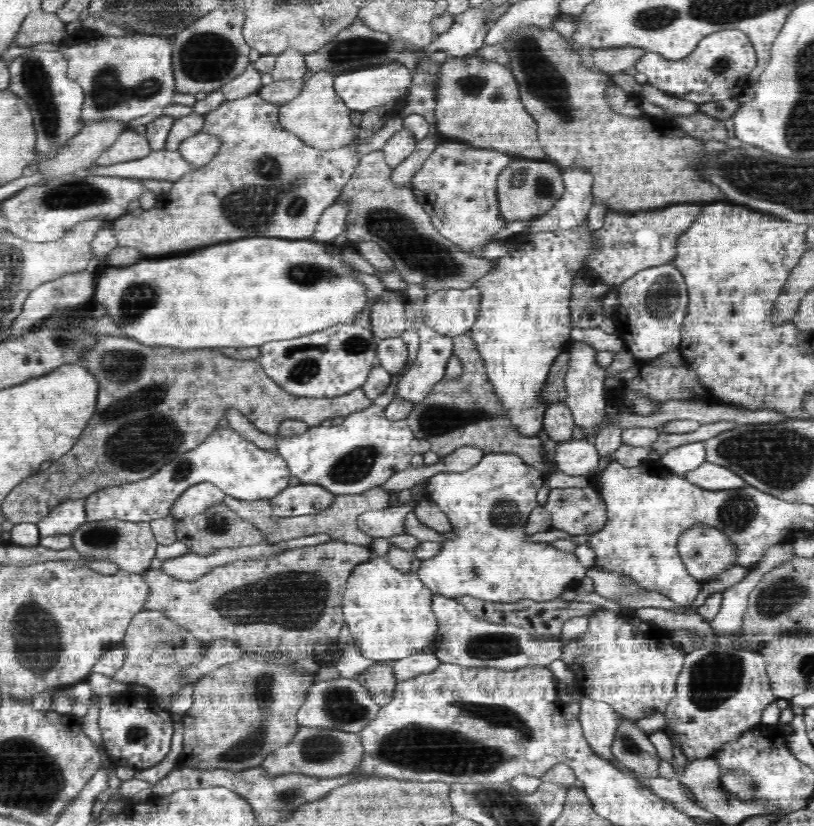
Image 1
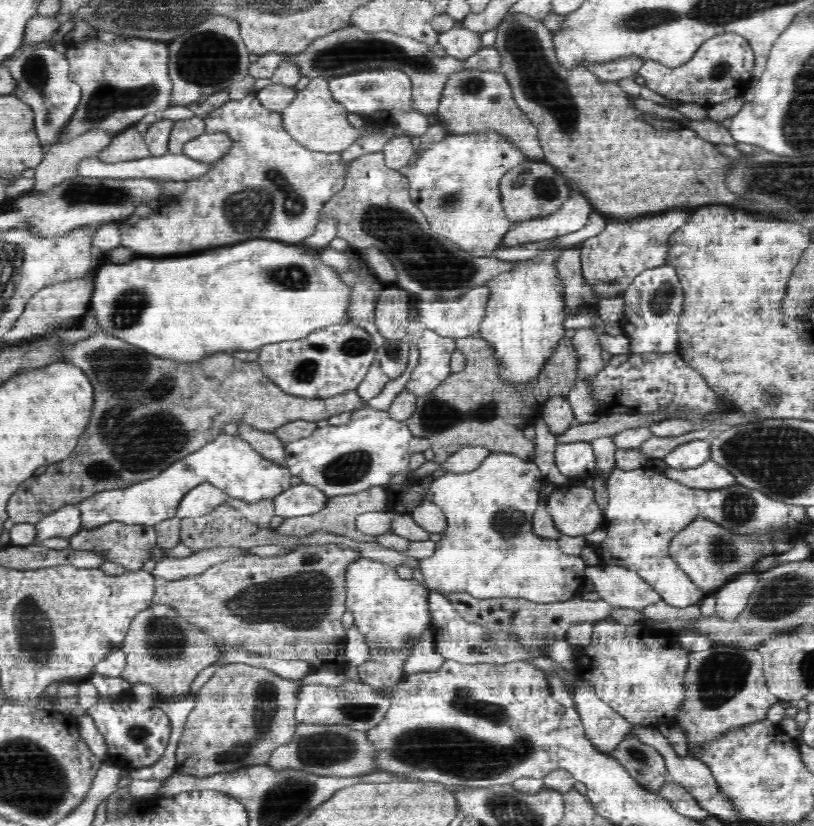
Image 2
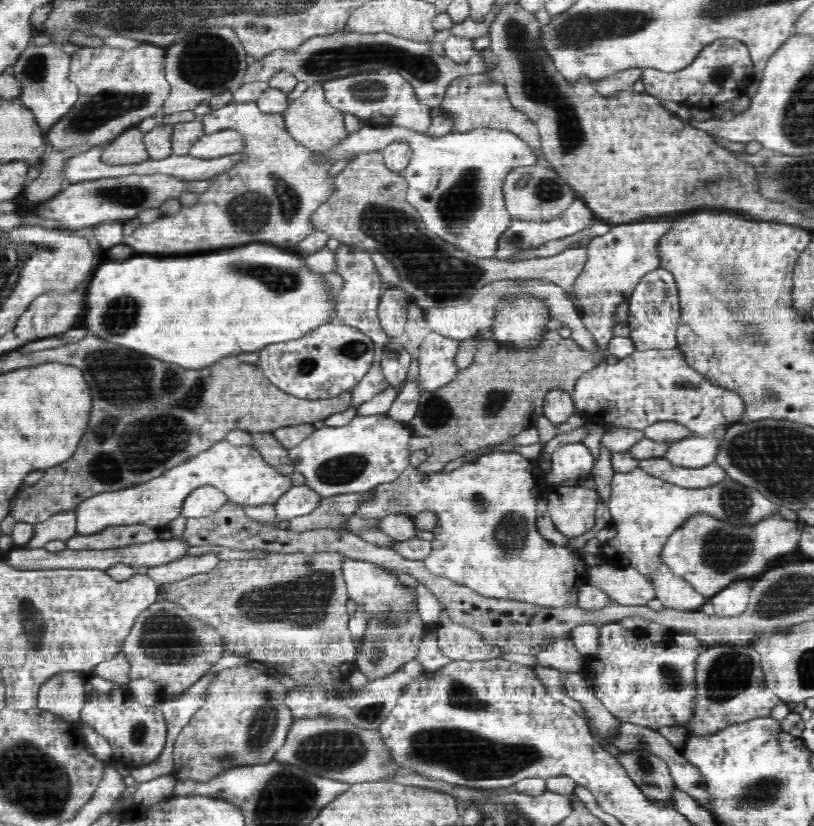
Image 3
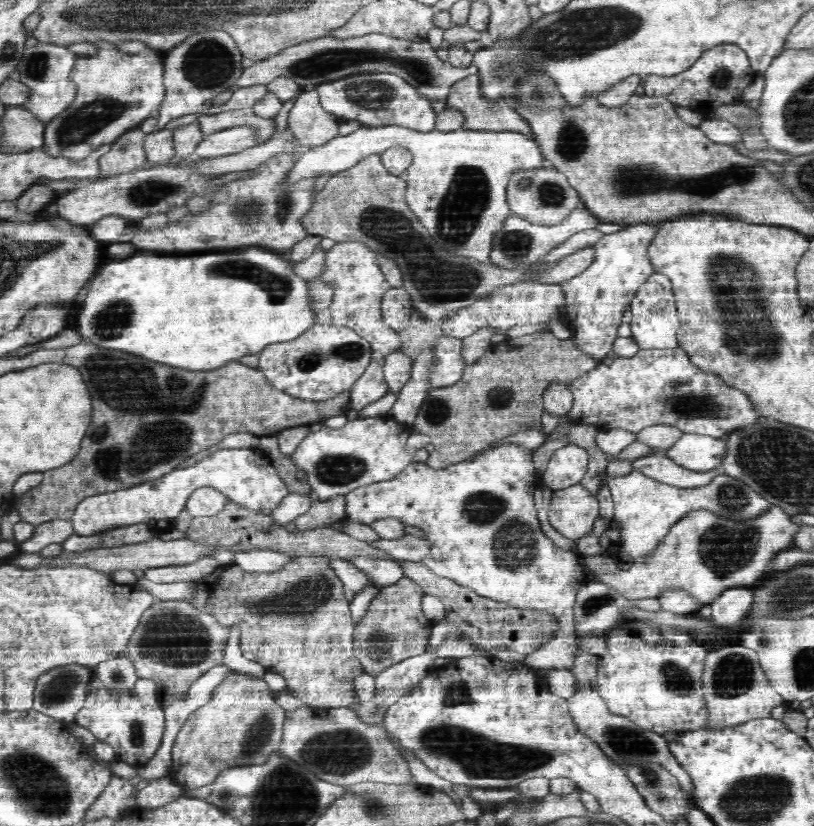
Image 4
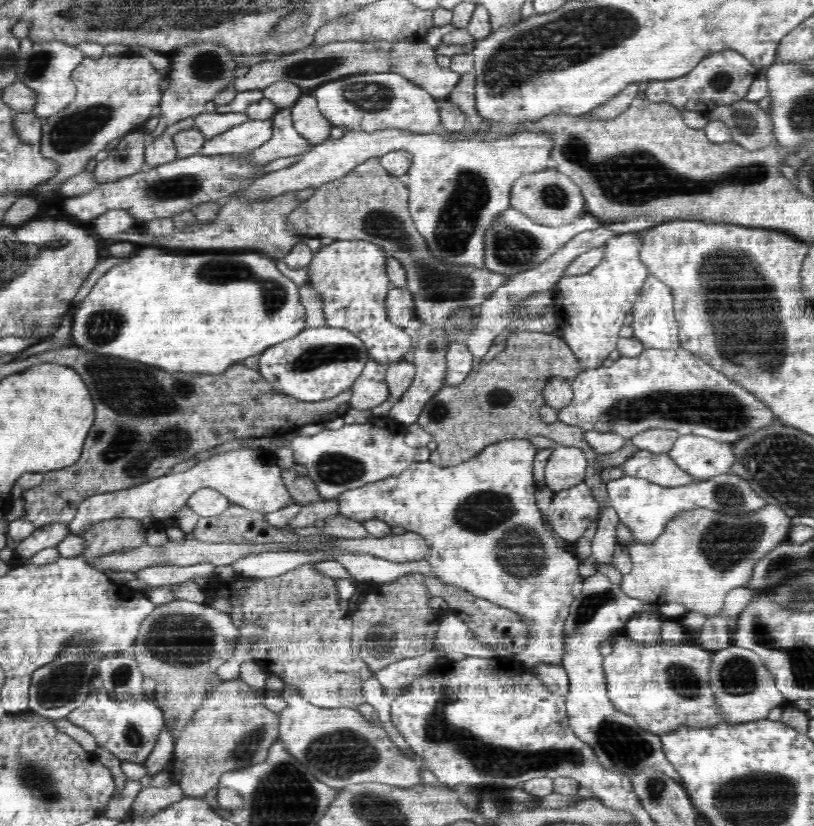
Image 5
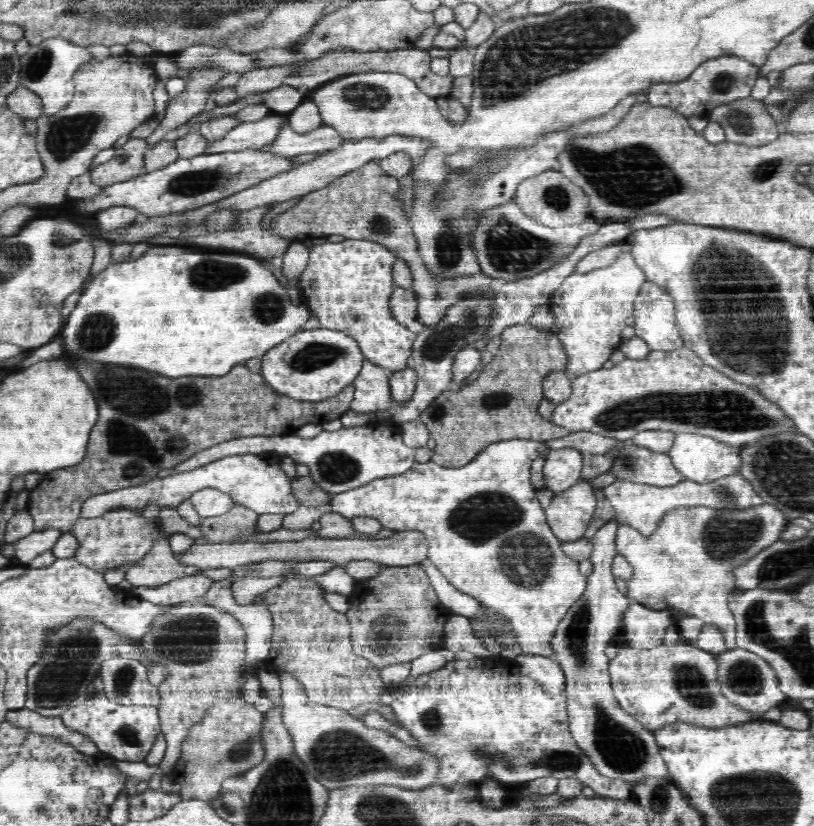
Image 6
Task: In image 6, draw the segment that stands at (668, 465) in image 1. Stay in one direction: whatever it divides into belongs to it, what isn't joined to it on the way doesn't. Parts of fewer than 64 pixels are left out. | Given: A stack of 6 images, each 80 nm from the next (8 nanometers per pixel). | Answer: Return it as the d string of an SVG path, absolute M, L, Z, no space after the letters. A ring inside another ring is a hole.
M676 433L673 446L668 450L667 454L673 461L674 467L686 479L698 484L706 484L719 477L738 473L738 469L742 467L740 452L740 449L736 446L718 442L704 435Z

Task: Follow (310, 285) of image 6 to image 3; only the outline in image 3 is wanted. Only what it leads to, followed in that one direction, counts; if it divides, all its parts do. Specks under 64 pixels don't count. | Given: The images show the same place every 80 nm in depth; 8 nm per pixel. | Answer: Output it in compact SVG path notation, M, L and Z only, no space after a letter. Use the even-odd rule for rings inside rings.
M341 244L335 251L335 272L338 276L342 276L344 280L343 288L338 291L335 316L338 318L337 322L348 324L363 332L367 338L372 340L374 346L386 348L392 339L386 335L386 332L380 326L378 304L387 285L383 282L378 269L374 266L370 254L371 251L344 244Z

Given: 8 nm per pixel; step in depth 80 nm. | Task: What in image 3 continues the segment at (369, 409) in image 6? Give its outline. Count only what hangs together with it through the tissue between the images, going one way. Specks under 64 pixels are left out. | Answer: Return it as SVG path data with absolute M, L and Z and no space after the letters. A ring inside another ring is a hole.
M374 347L374 360L369 371L358 382L356 388L352 389L353 408L358 409L364 402L369 402L378 394L389 388L389 383L383 375L381 367L382 348Z

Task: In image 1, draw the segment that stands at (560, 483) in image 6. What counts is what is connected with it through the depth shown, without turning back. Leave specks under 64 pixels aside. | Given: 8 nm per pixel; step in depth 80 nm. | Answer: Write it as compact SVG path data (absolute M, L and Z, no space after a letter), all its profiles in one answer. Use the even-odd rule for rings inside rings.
M588 439L574 440L559 443L555 451L557 471L568 476L593 477L598 468L600 455L594 443Z

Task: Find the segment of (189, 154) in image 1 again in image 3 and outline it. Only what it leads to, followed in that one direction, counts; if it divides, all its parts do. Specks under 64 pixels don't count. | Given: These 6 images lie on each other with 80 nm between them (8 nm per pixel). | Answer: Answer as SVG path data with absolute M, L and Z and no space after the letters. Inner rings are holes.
M226 129L200 136L200 140L190 146L189 154L199 159L213 159L236 155L242 148L243 138L238 131Z

